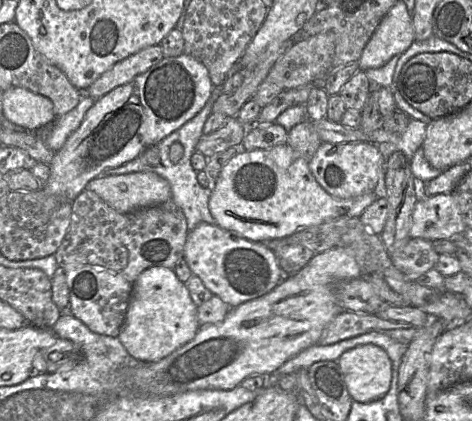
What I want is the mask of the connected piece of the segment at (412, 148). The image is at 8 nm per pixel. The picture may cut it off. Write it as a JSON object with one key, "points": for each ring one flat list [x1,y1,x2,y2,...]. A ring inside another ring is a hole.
{"points":[[410,117,408,126,399,135,398,141,381,143,378,145,378,149,386,161,394,152,403,153,410,161,417,149,423,144,426,128,426,123]]}

